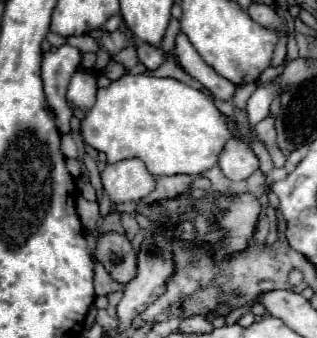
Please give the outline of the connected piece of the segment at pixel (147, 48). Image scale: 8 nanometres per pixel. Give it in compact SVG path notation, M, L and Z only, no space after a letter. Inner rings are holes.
M138 43L138 57L140 63L144 63L150 71L158 69L166 61L166 53L162 51L162 47L148 45L148 43Z

